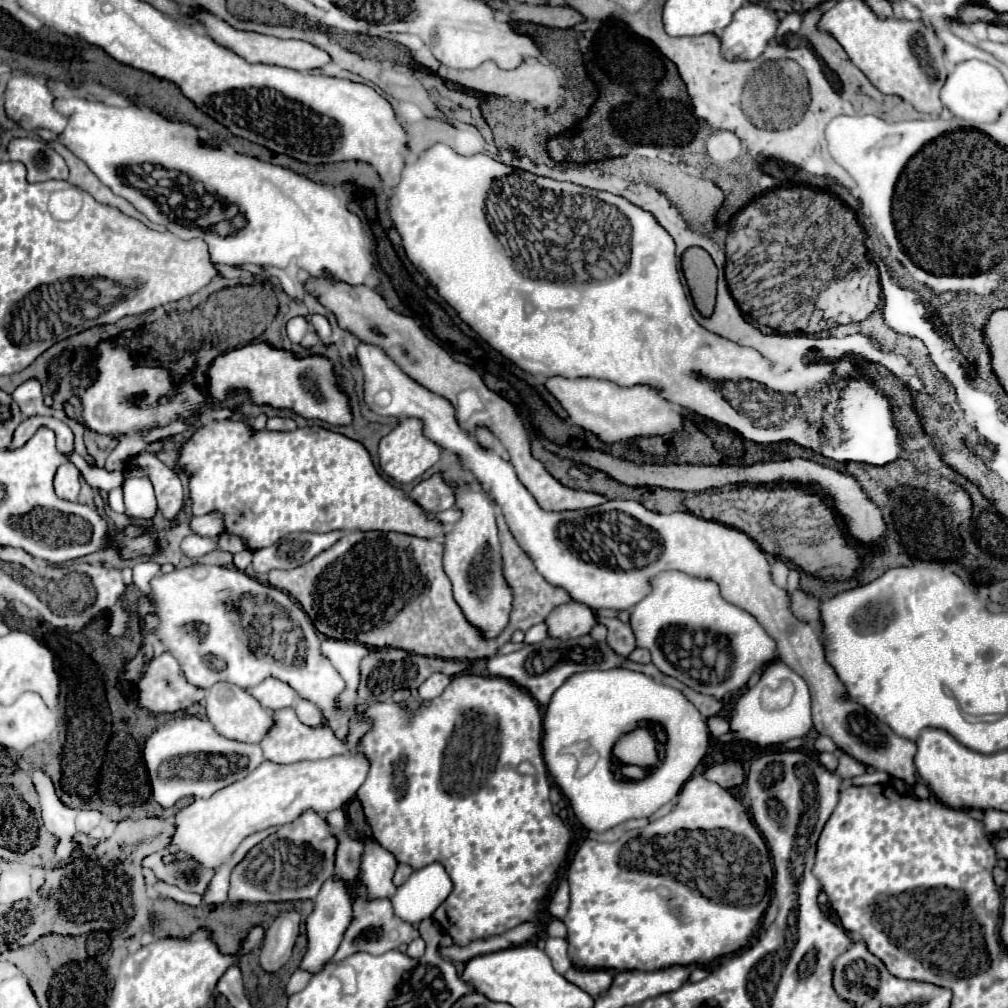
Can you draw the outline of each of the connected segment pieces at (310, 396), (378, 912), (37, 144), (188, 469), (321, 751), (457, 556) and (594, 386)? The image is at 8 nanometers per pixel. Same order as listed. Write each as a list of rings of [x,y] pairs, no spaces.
[[[266,343],[246,345],[230,353],[218,355],[208,369],[210,391],[216,401],[224,399],[230,389],[246,389],[254,403],[272,405],[278,409],[292,409],[294,413],[310,419],[322,419],[330,425],[350,425],[352,413],[348,399],[338,391],[332,365],[324,357],[296,359],[284,349],[274,349]]]
[[[354,889],[356,891],[356,901],[354,901],[354,921],[352,925],[348,927],[346,935],[344,935],[344,941],[340,945],[340,949],[336,951],[334,961],[340,961],[352,953],[358,953],[358,951],[366,951],[366,953],[372,953],[372,955],[382,955],[390,949],[398,949],[402,943],[410,943],[414,939],[420,937],[418,929],[410,923],[404,923],[402,919],[398,919],[392,911],[392,903],[388,899],[376,899],[376,901],[366,901],[364,899],[364,889]]]
[[[12,139],[8,143],[10,161],[20,161],[28,169],[28,181],[68,179],[68,167],[64,159],[40,139]]]
[[[244,419],[208,421],[194,429],[192,437],[180,447],[176,469],[188,477],[190,513],[194,517],[218,511],[224,517],[228,535],[240,537],[250,551],[270,547],[278,539],[296,531],[328,533],[328,531],[398,531],[416,537],[442,537],[444,525],[424,515],[424,511],[402,493],[402,489],[386,483],[372,465],[362,443],[328,431],[324,427],[298,427],[294,431],[254,431]]]
[[[292,707],[280,709],[280,711],[272,711],[272,719],[274,725],[270,727],[268,735],[264,735],[264,739],[260,741],[264,759],[272,761],[272,763],[296,763],[296,761],[316,761],[316,759],[326,759],[332,755],[342,755],[342,753],[350,753],[358,747],[360,739],[366,735],[366,731],[372,727],[372,719],[368,717],[354,717],[350,719],[350,727],[348,727],[348,735],[344,739],[338,739],[332,731],[332,727],[328,727],[328,723],[320,723],[320,727],[308,727],[304,723],[300,723],[300,719],[296,717]]]
[[[472,485],[456,487],[454,495],[456,507],[462,511],[462,517],[444,535],[444,571],[452,581],[454,599],[462,607],[468,621],[484,631],[486,637],[496,637],[508,623],[508,615],[512,609],[512,591],[502,577],[502,557],[494,505],[482,489]]]
[[[552,377],[546,381],[548,391],[560,401],[568,417],[582,429],[598,435],[602,441],[616,443],[632,437],[654,437],[668,431],[682,429],[684,409],[668,403],[656,389],[646,385],[618,387],[616,383],[602,379],[564,379]]]

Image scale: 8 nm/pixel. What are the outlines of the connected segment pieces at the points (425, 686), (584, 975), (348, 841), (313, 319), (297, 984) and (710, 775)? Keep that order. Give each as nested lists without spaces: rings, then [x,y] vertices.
[[[432,673],[418,689],[422,701],[432,701],[444,691],[444,673]]]
[[[570,967],[564,977],[572,983],[576,983],[580,989],[584,989],[586,993],[590,993],[594,999],[604,995],[610,985],[612,985],[612,979],[614,979],[614,973],[612,971],[584,971],[584,969],[576,969],[576,967]]]
[[[346,833],[336,835],[340,845],[336,851],[336,875],[340,879],[352,881],[358,875],[360,867],[360,855],[362,855],[362,843]]]
[[[310,315],[308,321],[310,321],[310,325],[312,325],[314,331],[316,331],[316,335],[318,335],[322,341],[330,337],[332,329],[330,329],[330,323],[328,323],[326,317],[322,317],[322,315]]]
[[[296,971],[292,977],[290,977],[290,981],[288,981],[288,985],[286,985],[286,995],[290,997],[290,995],[294,995],[294,993],[298,993],[298,991],[302,991],[304,987],[306,987],[306,983],[310,981],[310,973],[306,973],[306,971]]]
[[[732,759],[732,761],[722,761],[716,765],[710,765],[704,771],[704,777],[708,781],[718,783],[724,789],[732,789],[732,787],[740,787],[744,783],[744,769],[742,763]]]

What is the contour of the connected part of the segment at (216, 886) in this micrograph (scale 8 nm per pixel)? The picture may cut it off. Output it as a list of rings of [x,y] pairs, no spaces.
[[[218,871],[204,895],[204,903],[226,903],[228,899],[228,883],[230,883],[230,873],[228,871]]]

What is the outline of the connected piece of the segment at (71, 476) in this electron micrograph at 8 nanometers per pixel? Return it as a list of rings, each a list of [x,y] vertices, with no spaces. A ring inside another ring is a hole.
[[[64,461],[58,471],[56,471],[56,479],[54,479],[54,489],[56,495],[66,499],[66,501],[76,501],[78,493],[80,493],[80,473],[74,467],[74,463]]]

